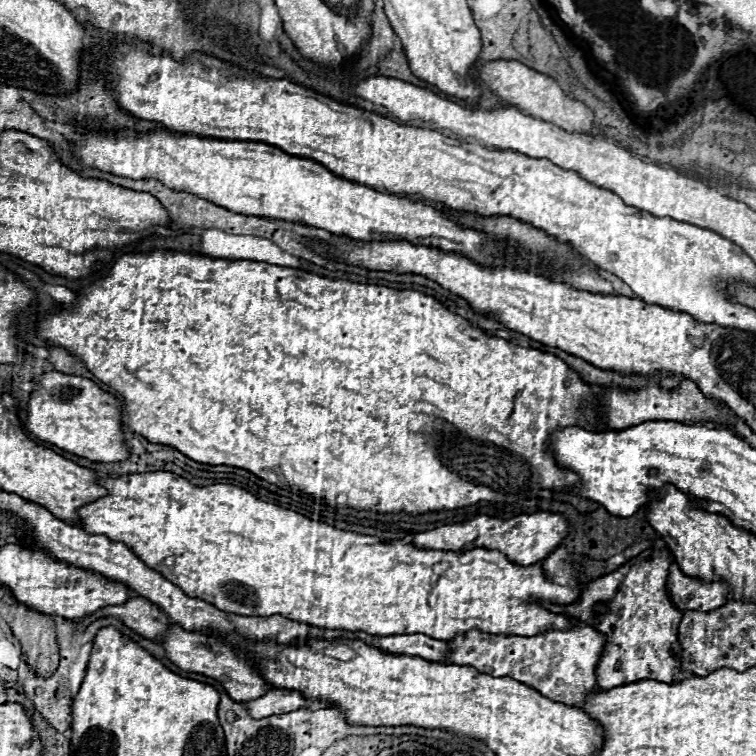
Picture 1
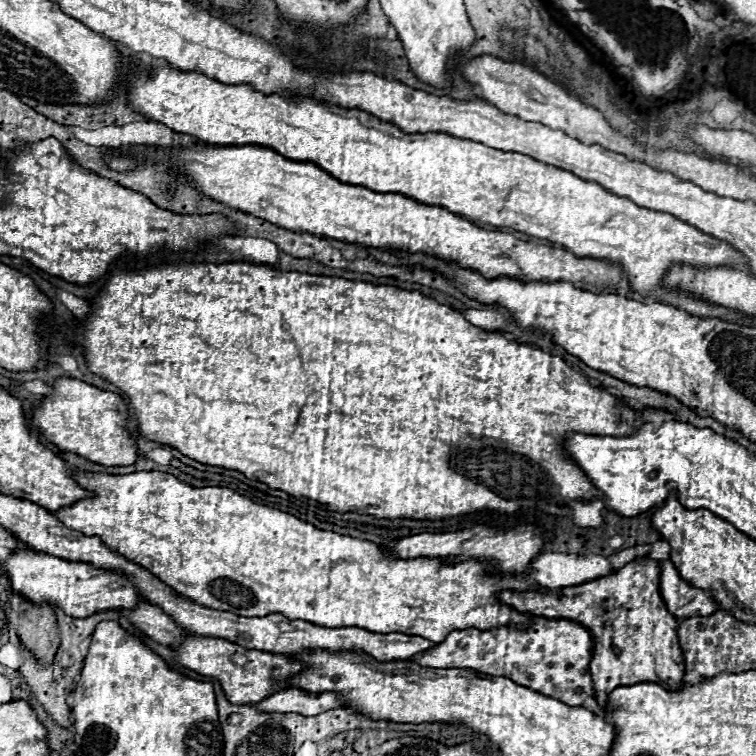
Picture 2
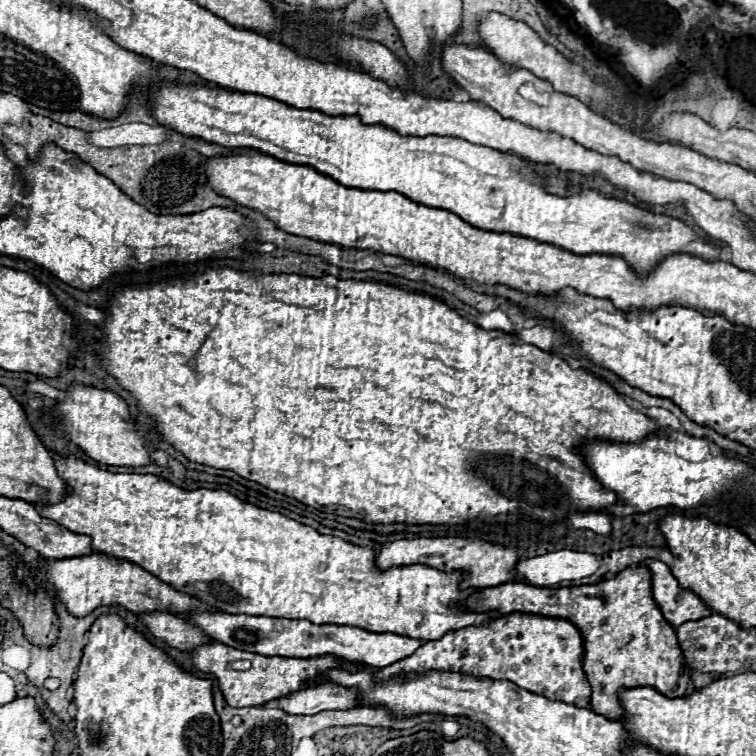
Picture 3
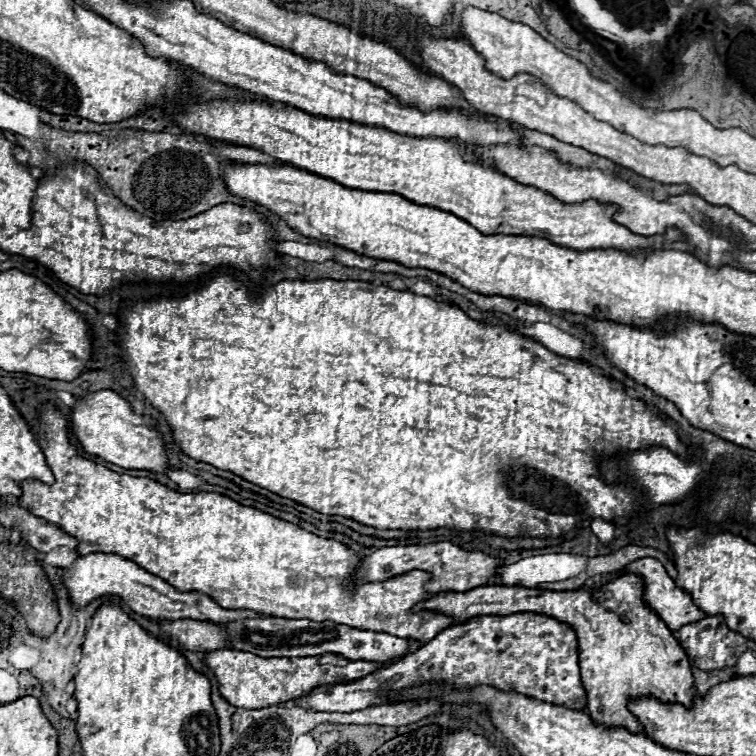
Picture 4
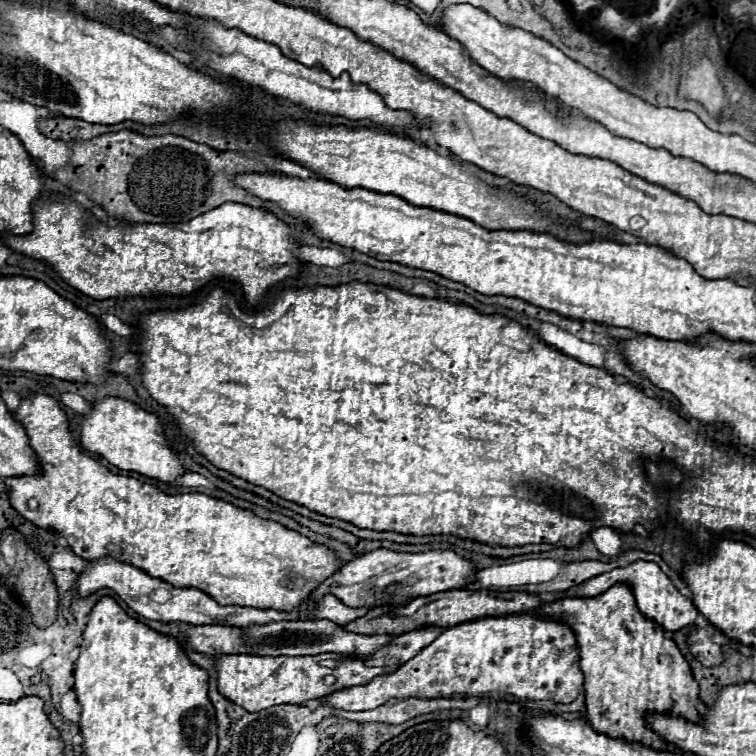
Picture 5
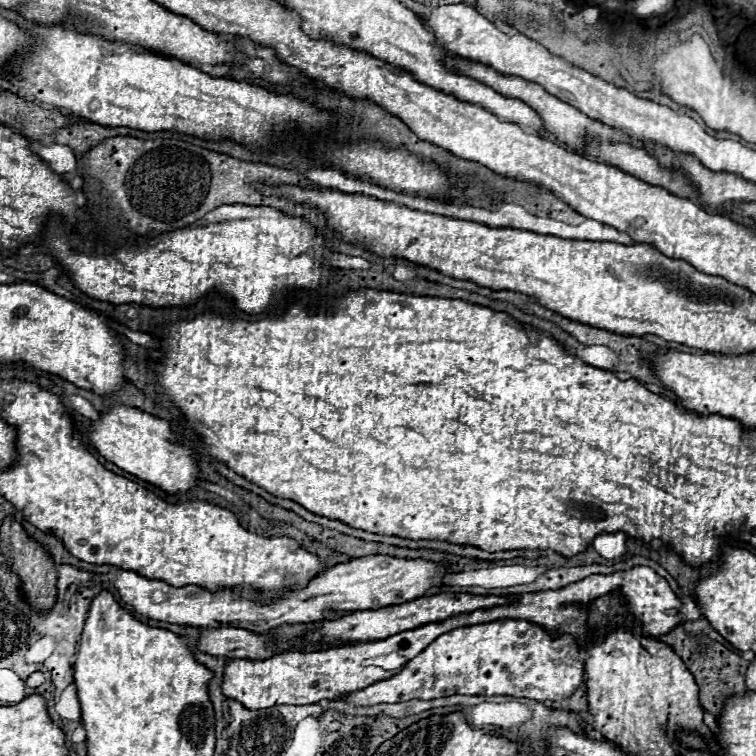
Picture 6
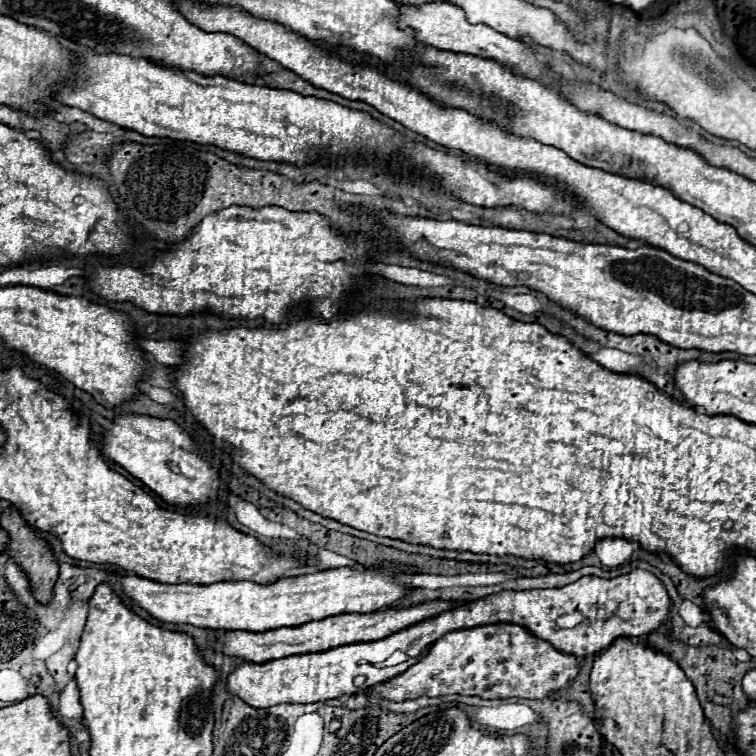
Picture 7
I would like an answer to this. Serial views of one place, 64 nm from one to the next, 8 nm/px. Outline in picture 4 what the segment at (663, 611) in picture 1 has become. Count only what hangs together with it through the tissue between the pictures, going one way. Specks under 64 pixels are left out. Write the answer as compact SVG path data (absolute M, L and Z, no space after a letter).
M624 574L610 584L602 586L598 592L592 590L564 590L564 592L552 592L552 590L536 590L536 588L522 588L522 586L482 586L472 588L470 592L440 592L432 596L430 600L424 600L422 604L416 604L410 612L420 610L432 610L444 616L450 616L454 622L466 622L474 616L510 616L510 612L538 612L542 616L556 618L560 622L568 622L578 636L578 650L580 650L580 672L582 672L582 684L586 688L586 708L590 712L590 718L596 724L608 726L608 728L626 728L632 734L644 734L642 724L638 718L628 710L628 702L636 698L656 698L664 704L682 704L686 708L692 706L696 690L694 688L694 676L688 662L686 652L678 644L678 640L672 636L672 630L642 602L642 580L636 574Z

